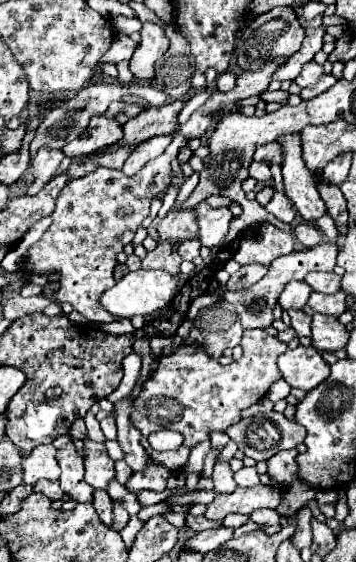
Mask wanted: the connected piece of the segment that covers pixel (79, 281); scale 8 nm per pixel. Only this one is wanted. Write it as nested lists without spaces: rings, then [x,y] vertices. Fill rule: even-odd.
[[[286,57],[274,59],[266,63],[258,71],[244,71],[236,79],[236,87],[228,93],[214,91],[212,97],[198,107],[186,123],[180,125],[180,131],[176,131],[172,143],[166,147],[166,151],[146,163],[142,171],[134,177],[122,175],[122,171],[114,169],[98,169],[82,179],[76,179],[74,183],[68,183],[60,197],[56,199],[56,209],[52,213],[52,225],[46,229],[46,233],[28,249],[28,259],[24,259],[22,269],[30,275],[50,275],[60,273],[60,289],[58,289],[58,301],[70,303],[78,313],[82,313],[88,321],[100,321],[100,323],[112,323],[122,317],[112,315],[100,305],[100,295],[116,285],[112,271],[116,261],[116,253],[124,249],[126,243],[132,243],[132,237],[136,229],[142,225],[142,221],[150,213],[150,201],[158,197],[162,191],[166,191],[172,183],[172,167],[170,163],[176,159],[178,151],[186,147],[188,137],[202,137],[208,127],[212,125],[214,117],[218,117],[222,111],[232,109],[234,101],[246,99],[252,95],[260,95],[268,89],[272,83],[272,75],[278,67],[286,63]]]

